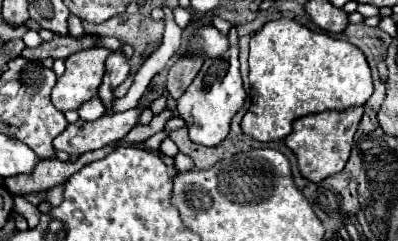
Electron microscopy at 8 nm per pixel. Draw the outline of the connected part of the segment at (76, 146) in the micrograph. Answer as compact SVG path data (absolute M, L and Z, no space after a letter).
M127 110L119 112L115 116L101 116L99 120L85 122L77 120L75 124L69 124L55 140L55 150L65 150L71 156L81 156L85 152L103 148L107 144L113 144L129 134L129 130L139 120L139 110Z

